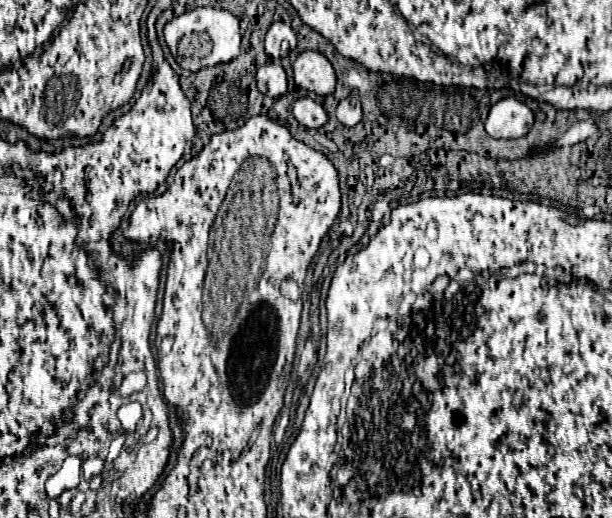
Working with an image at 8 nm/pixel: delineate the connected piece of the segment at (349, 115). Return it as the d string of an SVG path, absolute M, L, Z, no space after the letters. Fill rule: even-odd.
M353 89L349 97L345 97L339 105L337 105L337 119L345 125L345 127L355 127L363 117L361 111L361 101L359 101L359 93Z

